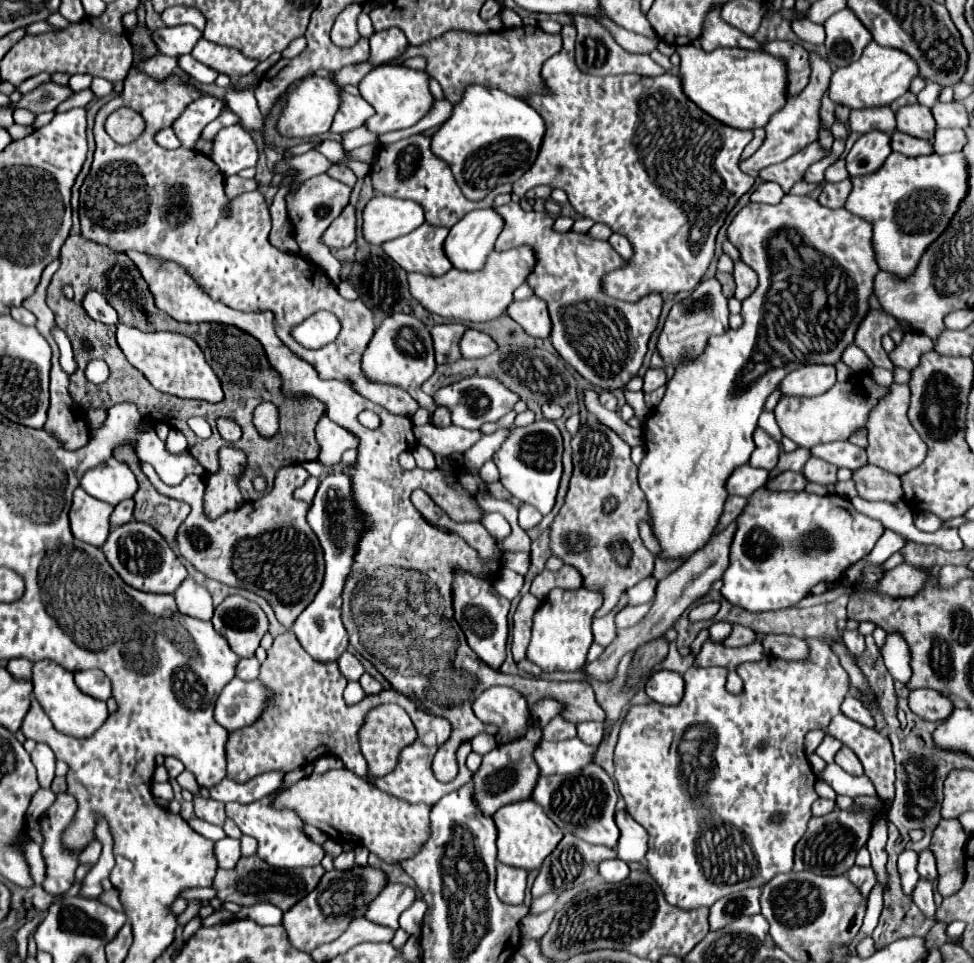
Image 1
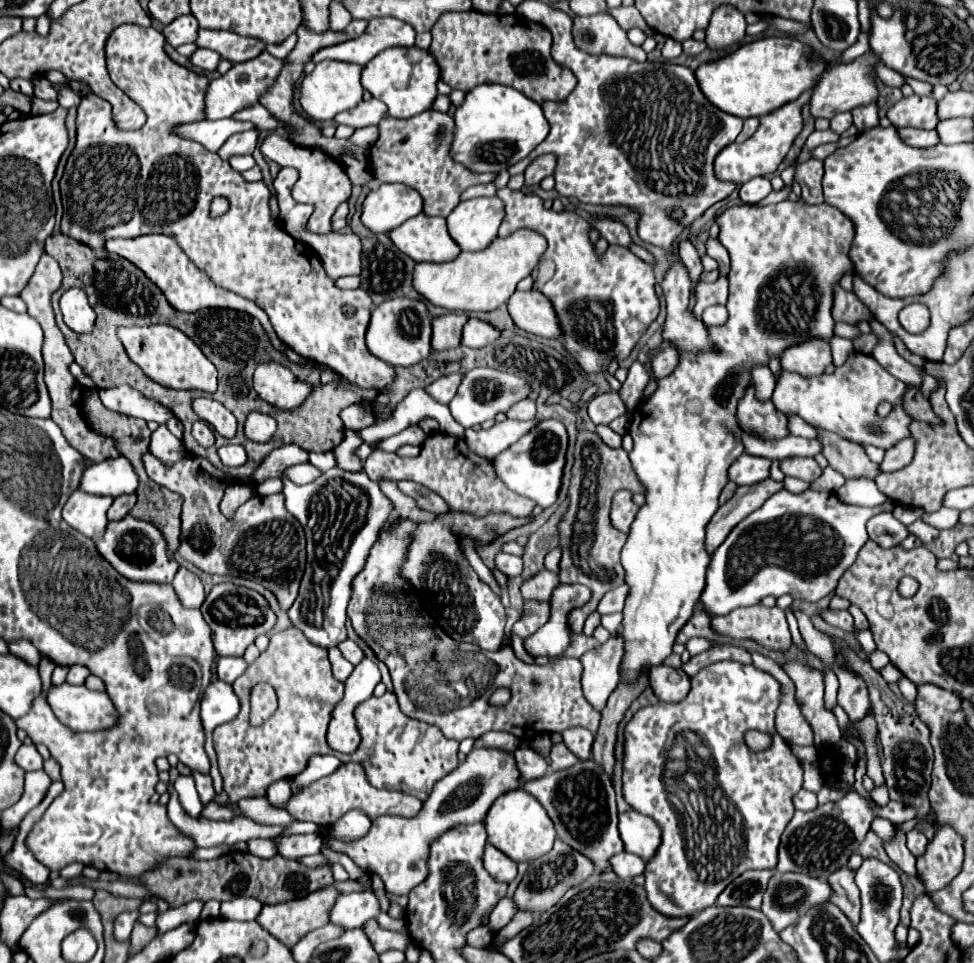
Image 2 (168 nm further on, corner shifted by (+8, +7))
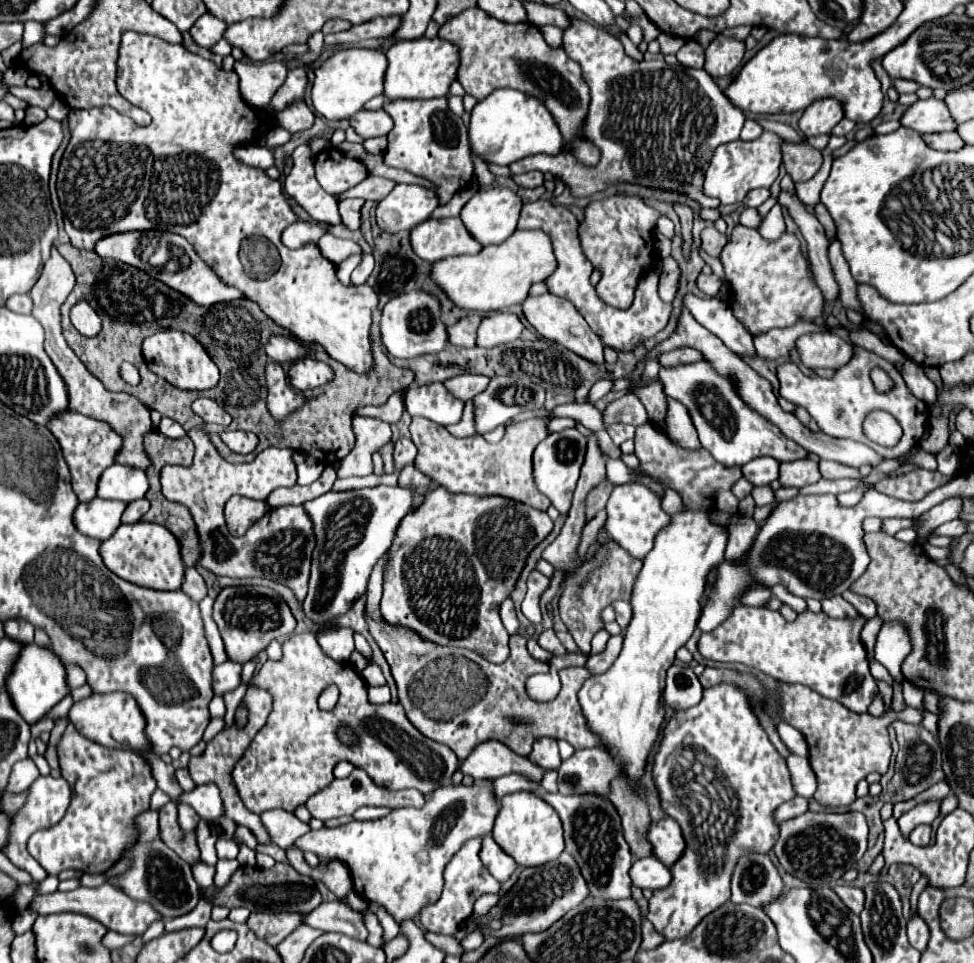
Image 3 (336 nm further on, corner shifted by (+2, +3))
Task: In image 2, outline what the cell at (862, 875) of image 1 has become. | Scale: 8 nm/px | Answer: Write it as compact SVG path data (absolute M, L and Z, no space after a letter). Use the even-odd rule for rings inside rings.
M842 868L836 870L832 876L828 876L828 884L832 888L832 900L840 910L858 924L860 920L860 894L854 884L854 870Z

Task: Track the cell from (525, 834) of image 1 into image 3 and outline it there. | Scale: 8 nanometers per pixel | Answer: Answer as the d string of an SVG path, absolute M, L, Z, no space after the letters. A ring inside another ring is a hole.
M514 792L500 800L500 812L496 816L492 838L516 860L518 866L542 866L550 860L556 860L556 856L564 850L562 822L558 814L532 792Z

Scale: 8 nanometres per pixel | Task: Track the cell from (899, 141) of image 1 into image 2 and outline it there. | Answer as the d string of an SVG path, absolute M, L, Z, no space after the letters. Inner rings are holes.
M900 128L900 138L916 148L930 148L940 142L940 136L936 130L920 130L920 128Z

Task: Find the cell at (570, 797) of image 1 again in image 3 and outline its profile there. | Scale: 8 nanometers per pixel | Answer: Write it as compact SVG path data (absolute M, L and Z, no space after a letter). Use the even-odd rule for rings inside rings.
M544 792L542 798L556 810L564 824L564 842L566 852L578 862L582 876L588 882L588 888L594 896L600 898L628 898L630 896L630 876L628 870L632 866L632 852L624 840L622 824L618 810L610 804L610 800L602 800L602 796L594 794L570 794L564 796L560 792L548 794Z

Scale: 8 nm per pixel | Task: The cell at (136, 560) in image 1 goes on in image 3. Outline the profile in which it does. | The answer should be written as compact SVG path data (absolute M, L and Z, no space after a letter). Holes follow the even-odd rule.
M136 522L136 524L122 524L110 540L102 542L100 554L104 564L120 578L136 584L146 586L152 590L178 590L184 580L184 564L180 558L180 544L160 524L150 522Z

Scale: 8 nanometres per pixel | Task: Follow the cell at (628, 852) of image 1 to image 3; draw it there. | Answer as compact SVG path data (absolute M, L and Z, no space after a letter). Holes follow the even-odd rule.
M670 816L650 824L650 844L654 844L654 856L668 868L682 856L684 838L682 830Z

